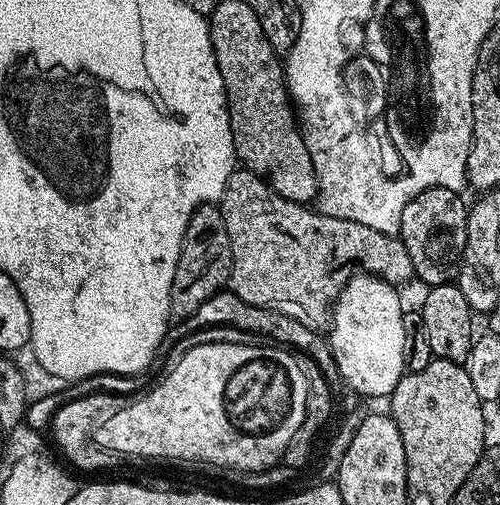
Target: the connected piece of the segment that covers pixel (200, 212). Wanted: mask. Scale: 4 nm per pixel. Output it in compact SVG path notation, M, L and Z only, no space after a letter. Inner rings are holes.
M201 203L194 208L189 225L183 234L179 262L175 266L175 278L171 282L169 311L174 317L190 316L216 292L226 287L229 265L232 264L229 239L225 229L225 217L216 203Z

